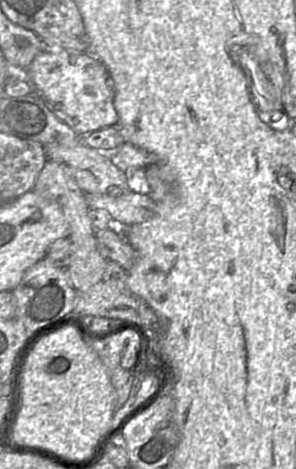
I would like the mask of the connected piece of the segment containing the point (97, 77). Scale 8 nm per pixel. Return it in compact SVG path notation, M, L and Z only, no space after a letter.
M42 50L34 58L25 75L33 87L33 93L36 93L46 107L79 136L85 136L94 131L117 125L119 117L114 107L113 81L107 68L94 55L66 50L58 52Z

